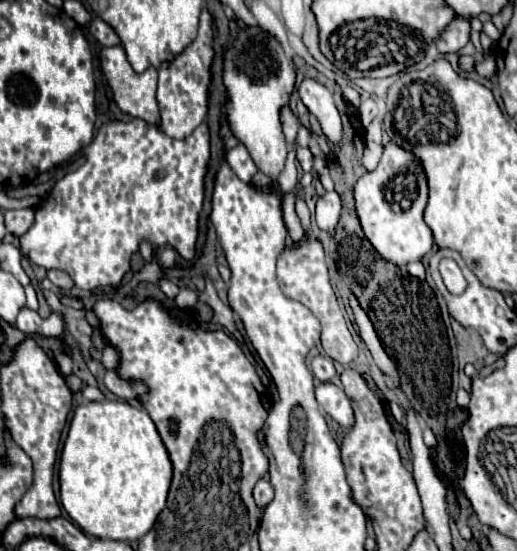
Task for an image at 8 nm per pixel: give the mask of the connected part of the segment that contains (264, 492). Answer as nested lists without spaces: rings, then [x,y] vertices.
[[[259,480],[257,482],[257,486],[255,486],[255,490],[253,490],[253,496],[255,496],[255,502],[257,502],[257,506],[261,506],[261,508],[265,508],[271,500],[273,500],[273,488],[271,488],[271,484],[269,484],[269,480]]]

